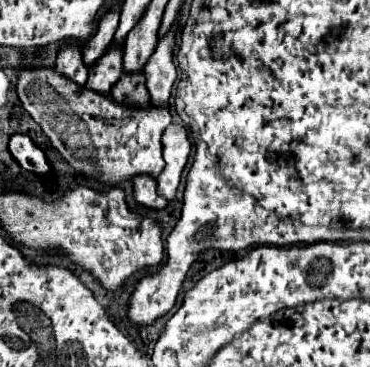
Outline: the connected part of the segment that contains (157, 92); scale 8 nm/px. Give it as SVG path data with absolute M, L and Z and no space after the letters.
M177 22L173 24L171 32L159 40L153 56L145 66L145 86L151 94L151 104L157 108L169 106L169 96L173 82L177 78L177 68L173 64L173 32L177 30Z

